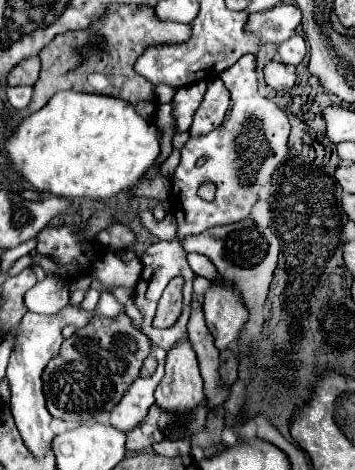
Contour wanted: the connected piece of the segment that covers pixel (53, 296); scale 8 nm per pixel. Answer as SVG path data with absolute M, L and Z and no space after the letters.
M47 276L43 282L37 282L27 294L25 304L31 312L39 314L57 314L69 304L69 284L63 278Z

